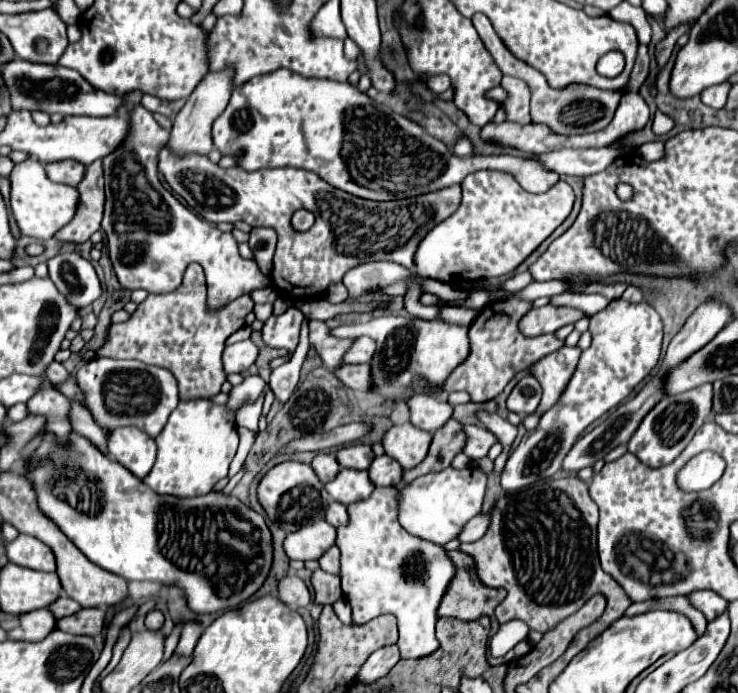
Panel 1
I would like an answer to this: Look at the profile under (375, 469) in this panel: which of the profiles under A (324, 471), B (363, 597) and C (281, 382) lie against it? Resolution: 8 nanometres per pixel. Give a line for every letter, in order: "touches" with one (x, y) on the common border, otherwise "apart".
A: apart
B: touches (385, 486)
C: apart

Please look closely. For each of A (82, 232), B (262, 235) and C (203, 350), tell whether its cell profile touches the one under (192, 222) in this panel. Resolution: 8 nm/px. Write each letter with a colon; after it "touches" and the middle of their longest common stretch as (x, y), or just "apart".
A: touches (104, 193)
B: touches (260, 268)
C: touches (205, 287)

